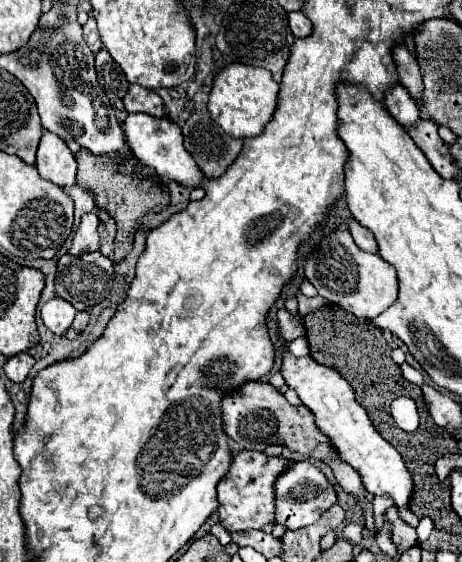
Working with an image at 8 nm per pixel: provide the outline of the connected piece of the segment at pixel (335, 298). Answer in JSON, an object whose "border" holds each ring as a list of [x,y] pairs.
{"border":[[[339,225],[335,233],[325,237],[321,241],[321,249],[311,259],[307,259],[305,275],[315,285],[321,297],[337,303],[339,307],[351,311],[361,319],[375,319],[377,315],[381,315],[397,301],[399,293],[397,271],[393,269],[393,265],[389,265],[379,255],[361,251],[343,225]]]}

